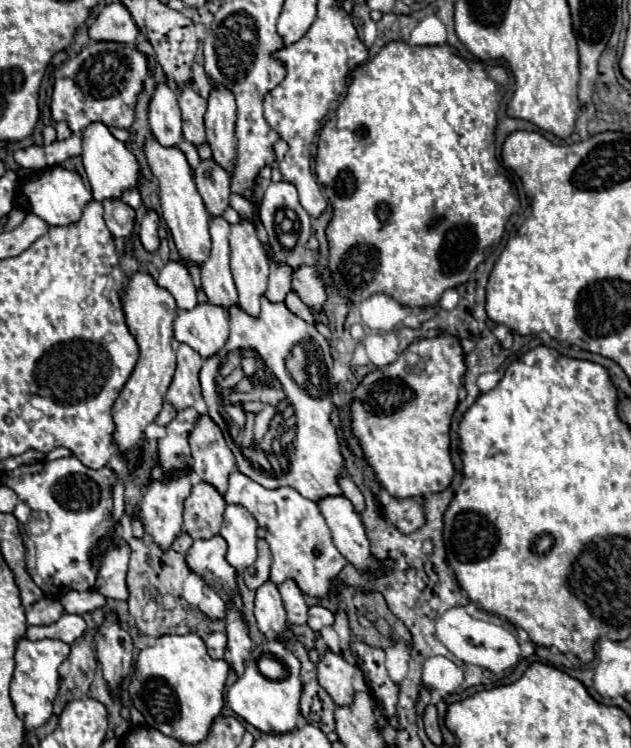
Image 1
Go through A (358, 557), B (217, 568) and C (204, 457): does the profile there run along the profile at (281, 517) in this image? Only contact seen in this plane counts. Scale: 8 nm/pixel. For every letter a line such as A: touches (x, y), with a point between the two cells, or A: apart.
A: touches (329, 533)
B: apart
C: touches (227, 480)

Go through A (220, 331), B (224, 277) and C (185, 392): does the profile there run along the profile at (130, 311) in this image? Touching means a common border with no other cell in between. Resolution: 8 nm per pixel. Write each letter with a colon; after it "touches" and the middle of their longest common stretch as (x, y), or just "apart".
A: touches (173, 327)
B: apart
C: touches (173, 373)

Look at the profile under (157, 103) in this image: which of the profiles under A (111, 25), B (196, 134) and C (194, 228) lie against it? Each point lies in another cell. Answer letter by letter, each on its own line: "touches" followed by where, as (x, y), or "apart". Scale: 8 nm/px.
A: apart
B: touches (180, 113)
C: touches (161, 143)

